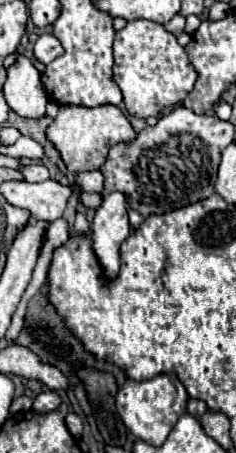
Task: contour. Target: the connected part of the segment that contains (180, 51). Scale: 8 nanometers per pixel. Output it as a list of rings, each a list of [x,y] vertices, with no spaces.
[[[138,19],[138,21],[128,21],[128,25],[124,29],[116,31],[116,39],[114,39],[114,79],[122,89],[126,111],[134,117],[148,119],[150,115],[158,117],[162,113],[162,109],[166,109],[166,107],[182,103],[194,87],[196,71],[194,71],[184,47],[178,45],[176,37],[172,33],[168,33],[164,29],[164,25]]]

